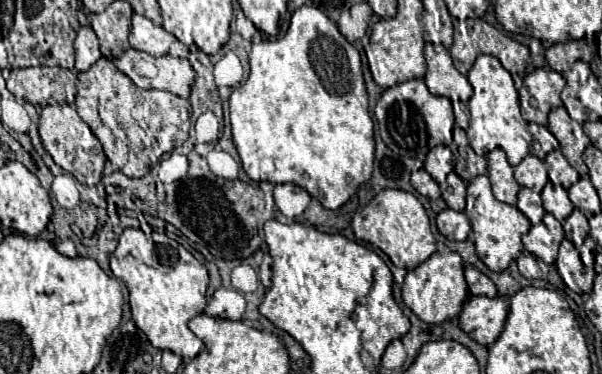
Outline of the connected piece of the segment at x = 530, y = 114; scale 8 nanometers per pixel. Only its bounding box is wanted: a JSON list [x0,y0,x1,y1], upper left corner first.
[520,67,566,125]

